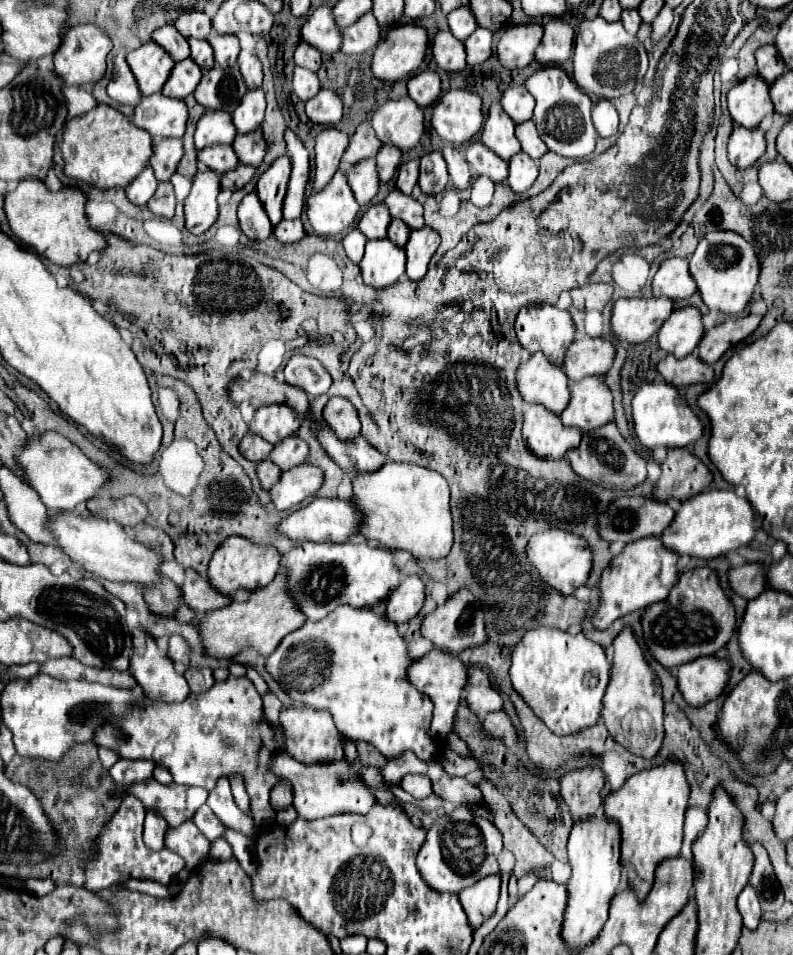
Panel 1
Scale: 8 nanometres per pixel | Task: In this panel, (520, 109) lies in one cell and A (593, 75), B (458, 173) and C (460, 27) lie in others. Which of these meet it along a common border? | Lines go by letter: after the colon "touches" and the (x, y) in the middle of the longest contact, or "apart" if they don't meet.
A: apart
B: apart
C: apart

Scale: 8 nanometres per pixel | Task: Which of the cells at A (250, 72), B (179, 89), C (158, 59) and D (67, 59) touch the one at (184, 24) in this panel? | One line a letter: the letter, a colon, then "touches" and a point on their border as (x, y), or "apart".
A: apart
B: apart
C: apart
D: apart

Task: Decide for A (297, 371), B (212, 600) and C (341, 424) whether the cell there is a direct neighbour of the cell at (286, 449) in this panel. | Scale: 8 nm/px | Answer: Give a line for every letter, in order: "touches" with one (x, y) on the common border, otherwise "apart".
A: apart
B: apart
C: apart

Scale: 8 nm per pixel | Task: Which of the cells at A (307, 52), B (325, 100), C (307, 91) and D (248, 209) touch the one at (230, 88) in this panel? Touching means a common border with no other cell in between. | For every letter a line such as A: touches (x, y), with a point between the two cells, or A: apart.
A: apart
B: apart
C: apart
D: apart

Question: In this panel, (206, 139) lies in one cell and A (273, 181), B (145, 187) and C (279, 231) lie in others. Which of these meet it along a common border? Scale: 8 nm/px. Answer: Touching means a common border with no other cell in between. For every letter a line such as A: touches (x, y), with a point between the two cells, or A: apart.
A: apart
B: apart
C: apart

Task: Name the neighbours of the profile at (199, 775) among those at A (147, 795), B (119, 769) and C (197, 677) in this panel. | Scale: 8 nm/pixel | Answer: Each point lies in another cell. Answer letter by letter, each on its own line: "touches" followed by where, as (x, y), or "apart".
A: touches (190, 785)
B: touches (139, 759)
C: touches (203, 691)

